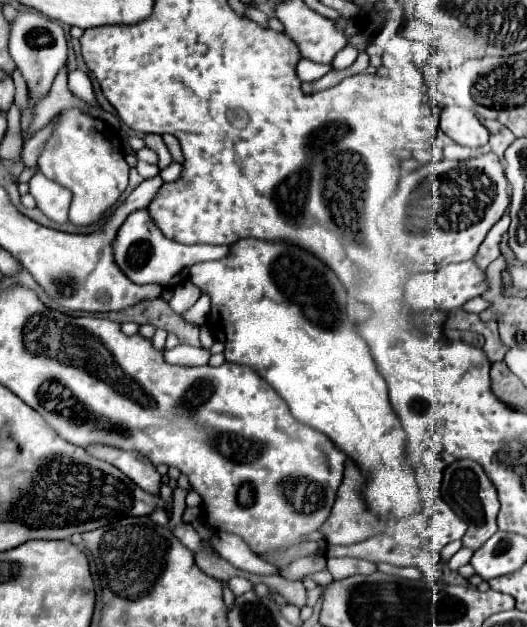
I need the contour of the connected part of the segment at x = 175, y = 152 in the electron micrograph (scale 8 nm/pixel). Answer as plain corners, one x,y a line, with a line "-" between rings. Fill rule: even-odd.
163,134
163,140
165,140
165,144
167,144
167,148
169,148
171,156
173,156
173,160
175,162
183,162
183,154
181,154
179,140
175,136
171,136
171,134

